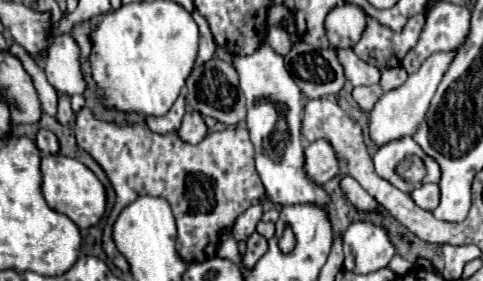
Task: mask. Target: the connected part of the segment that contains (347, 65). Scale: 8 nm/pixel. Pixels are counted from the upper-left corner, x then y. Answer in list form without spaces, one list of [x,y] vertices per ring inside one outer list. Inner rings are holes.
[[[351,48],[337,50],[337,56],[339,56],[339,62],[343,66],[345,78],[353,86],[369,86],[369,84],[377,84],[379,82],[381,72],[377,68],[365,64],[363,60],[359,60]]]

